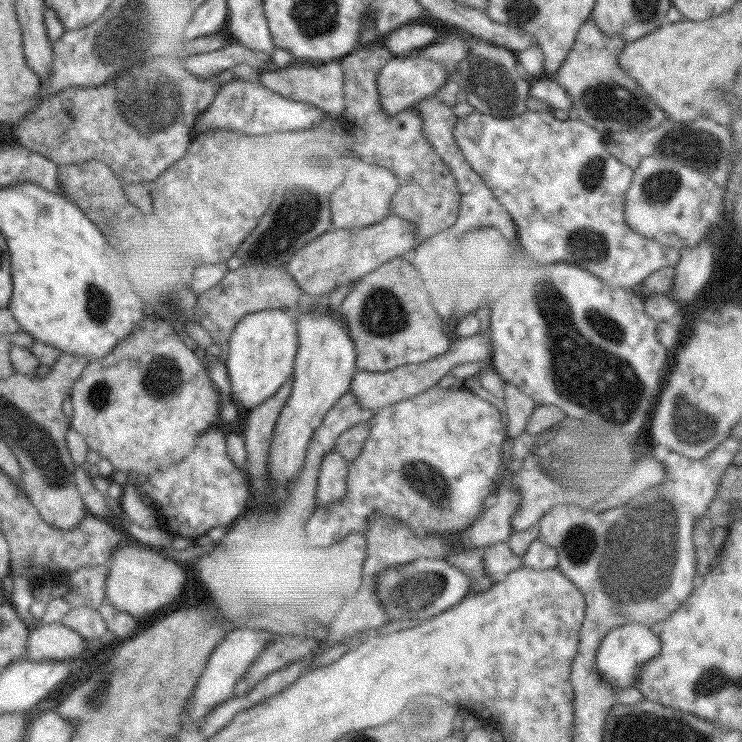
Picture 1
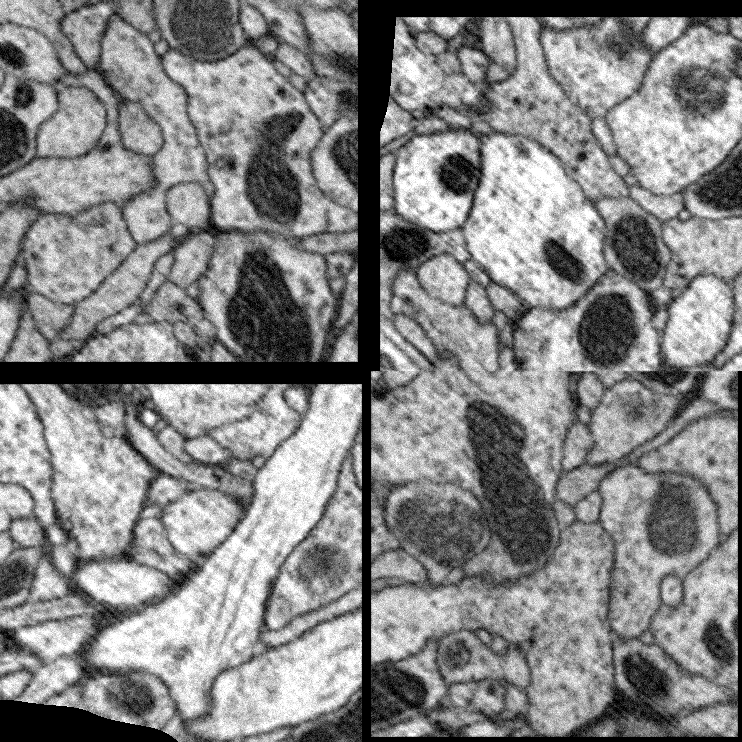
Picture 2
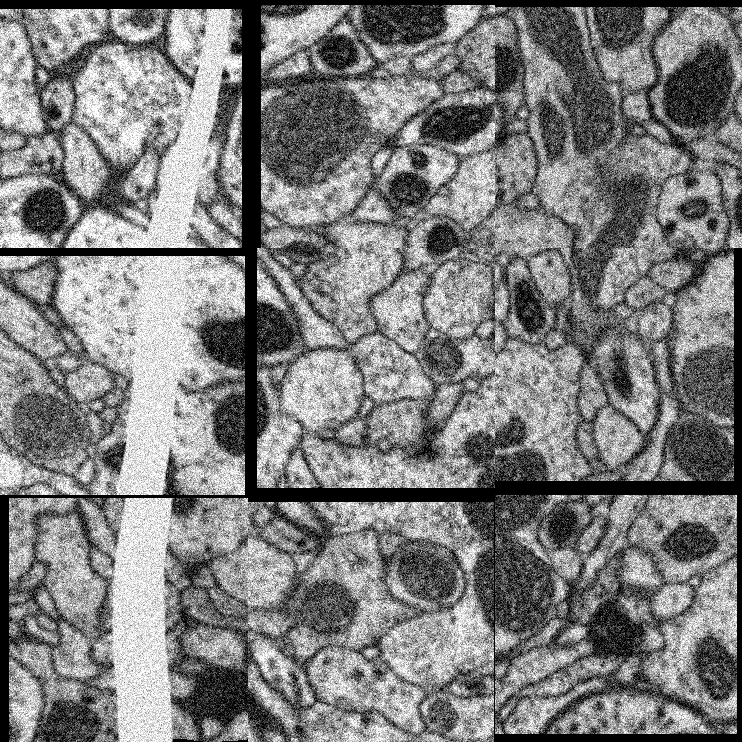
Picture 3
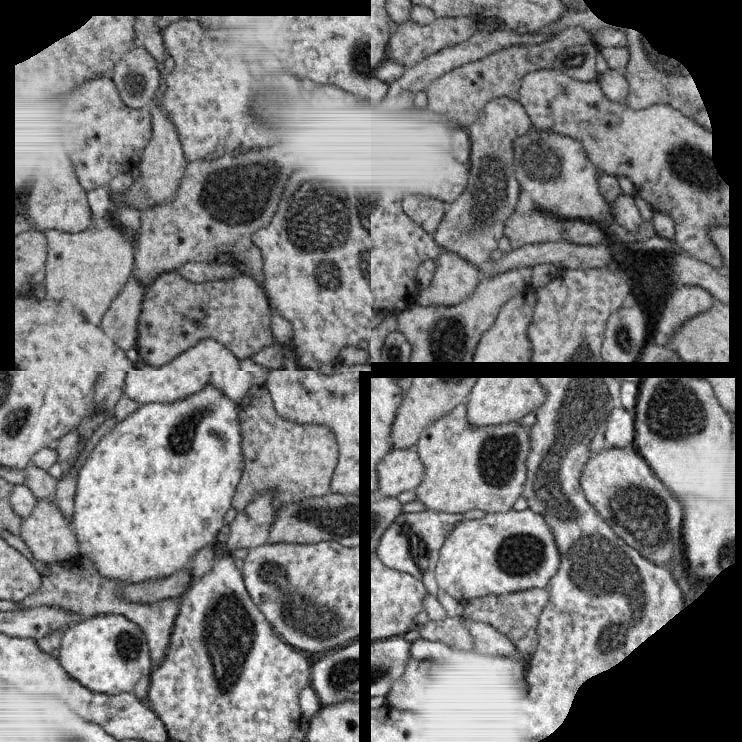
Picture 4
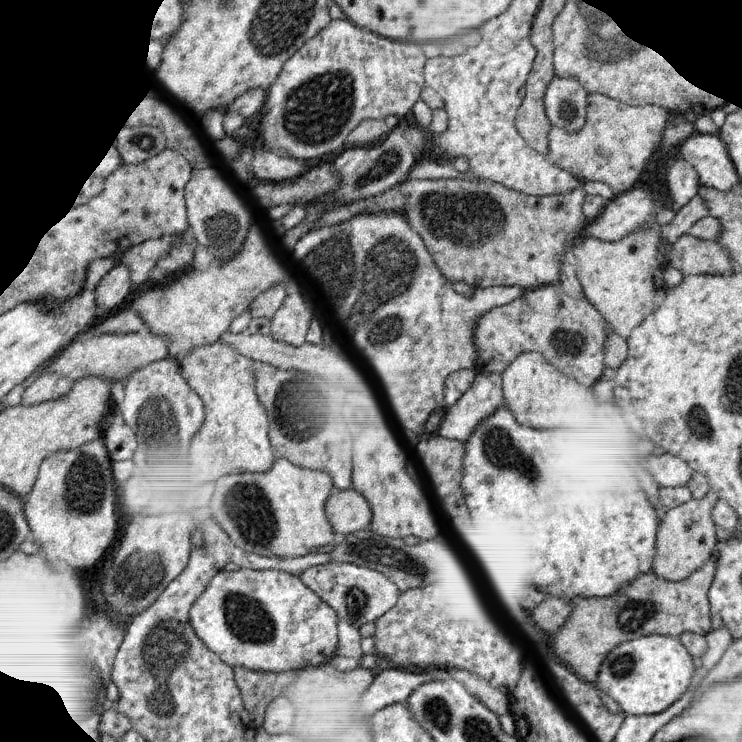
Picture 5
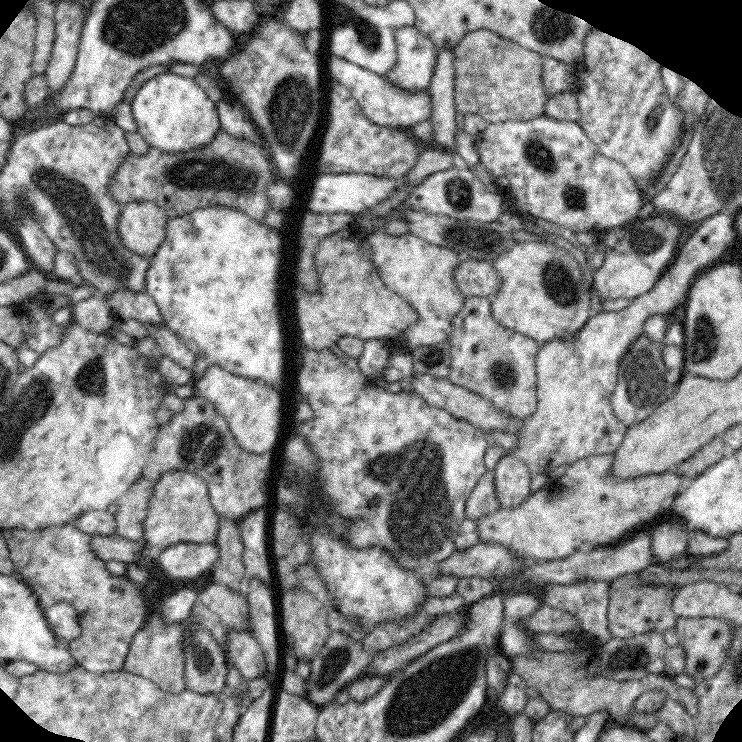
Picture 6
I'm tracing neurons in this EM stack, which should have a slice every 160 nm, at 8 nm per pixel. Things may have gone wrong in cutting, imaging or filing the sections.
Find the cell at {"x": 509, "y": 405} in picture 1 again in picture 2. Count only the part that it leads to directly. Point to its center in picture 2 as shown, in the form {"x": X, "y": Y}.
{"x": 170, "y": 304}

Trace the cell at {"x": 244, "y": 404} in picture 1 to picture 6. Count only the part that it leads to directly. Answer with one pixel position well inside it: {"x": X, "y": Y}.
{"x": 258, "y": 422}

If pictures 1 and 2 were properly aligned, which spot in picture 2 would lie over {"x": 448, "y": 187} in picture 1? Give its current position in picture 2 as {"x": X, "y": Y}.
{"x": 144, "y": 121}

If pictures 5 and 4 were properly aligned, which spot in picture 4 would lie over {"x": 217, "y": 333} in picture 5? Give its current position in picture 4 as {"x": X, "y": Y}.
{"x": 519, "y": 259}

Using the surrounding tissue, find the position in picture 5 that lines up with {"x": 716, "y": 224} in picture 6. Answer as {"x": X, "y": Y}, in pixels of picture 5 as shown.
{"x": 92, "y": 586}

